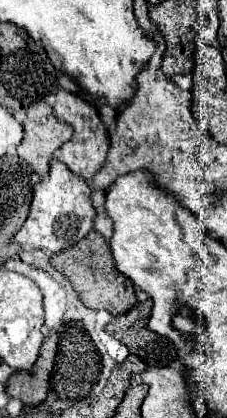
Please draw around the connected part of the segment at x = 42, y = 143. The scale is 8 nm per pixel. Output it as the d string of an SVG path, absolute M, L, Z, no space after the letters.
M46 101L34 103L22 125L24 139L18 145L18 157L44 175L50 169L48 163L54 153L72 137L72 127L58 121Z

